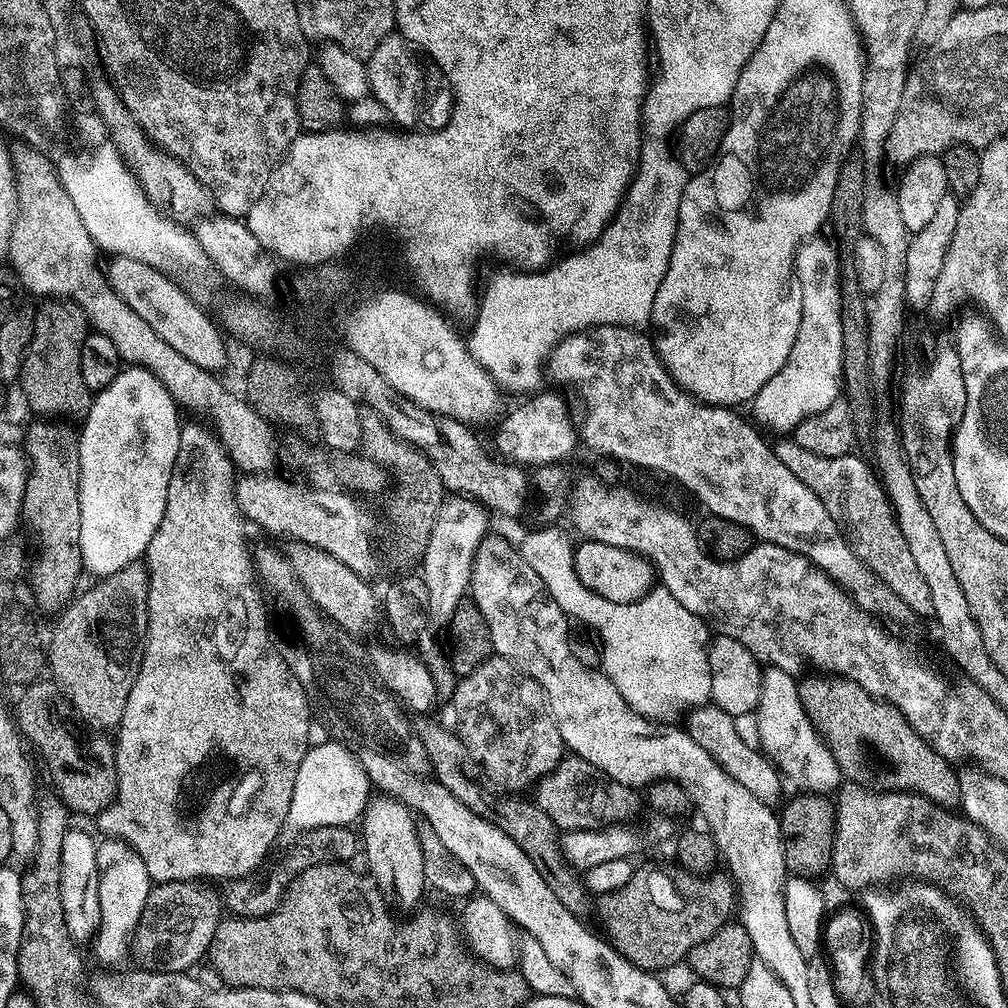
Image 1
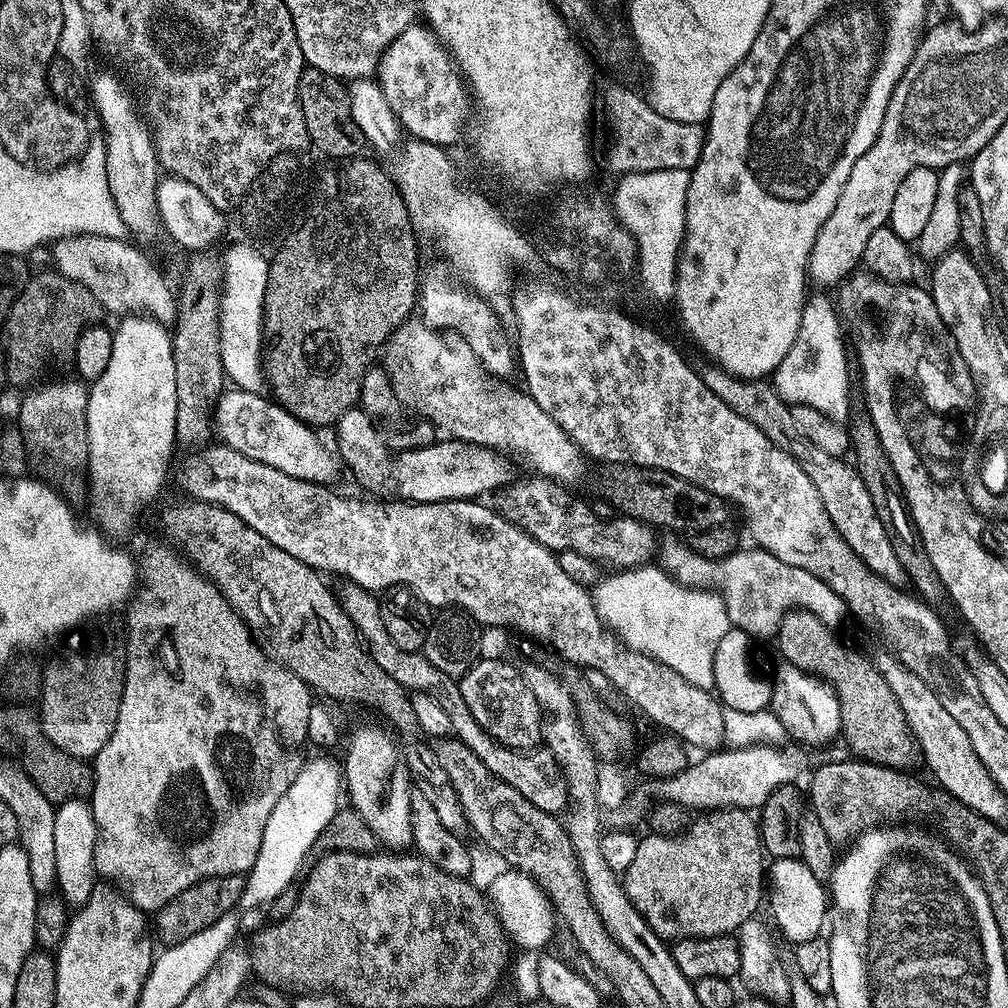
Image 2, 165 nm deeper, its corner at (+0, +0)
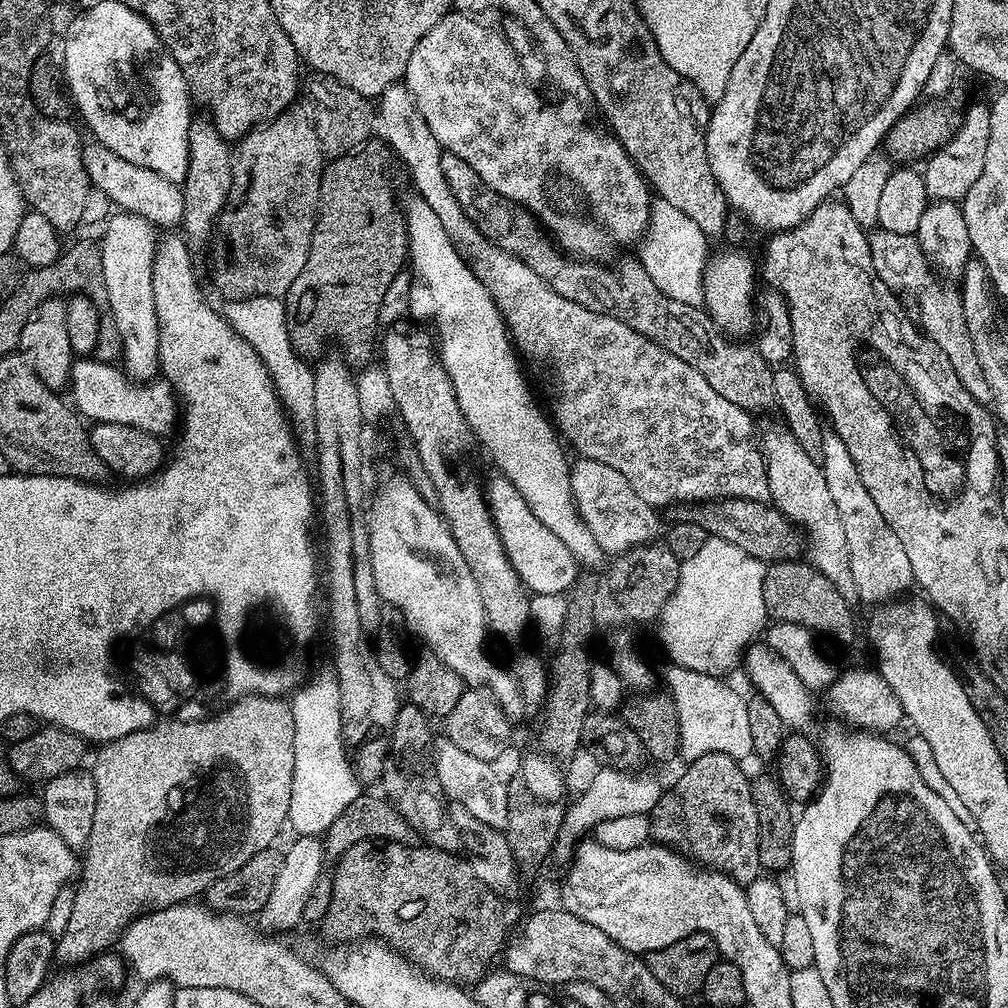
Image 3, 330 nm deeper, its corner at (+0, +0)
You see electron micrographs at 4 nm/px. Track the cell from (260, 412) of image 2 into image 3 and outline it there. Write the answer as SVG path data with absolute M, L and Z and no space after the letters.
M76 358L72 361L71 392L71 407L88 422L134 426L157 438L164 438L178 424L178 397L163 378L137 382L116 364L104 364L95 358Z

